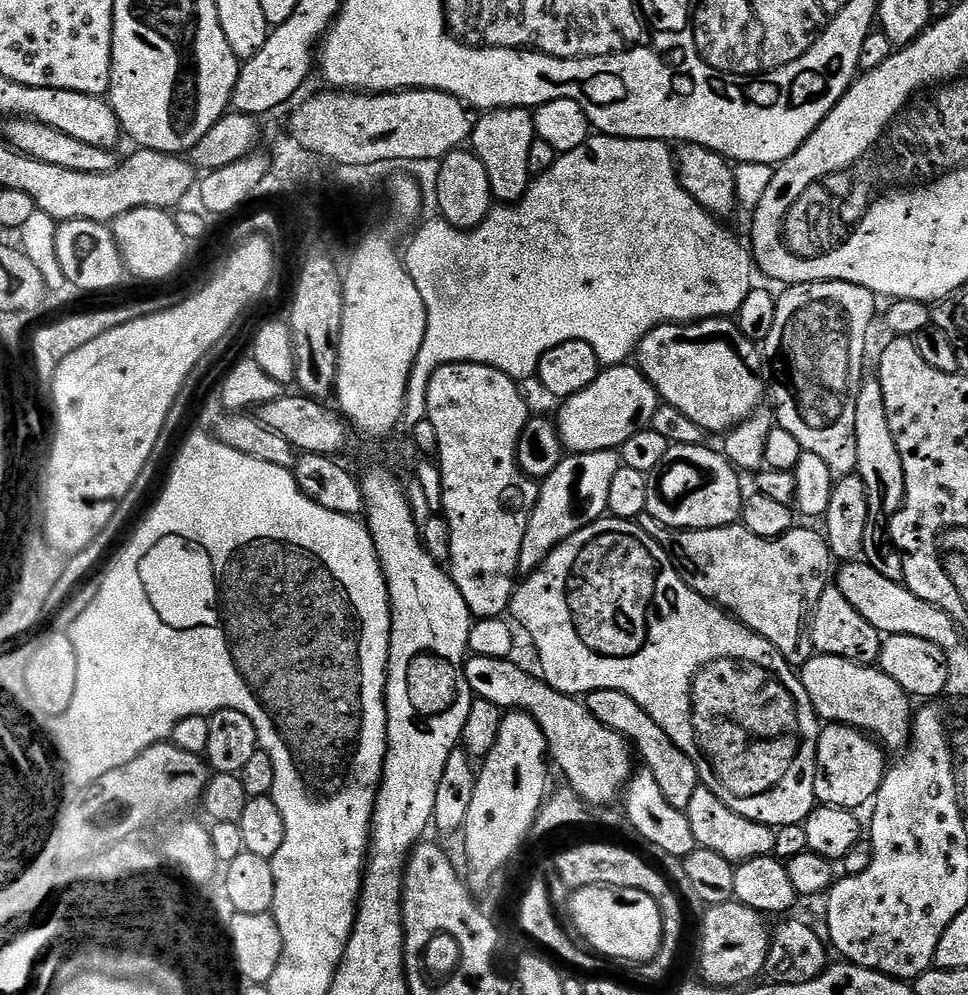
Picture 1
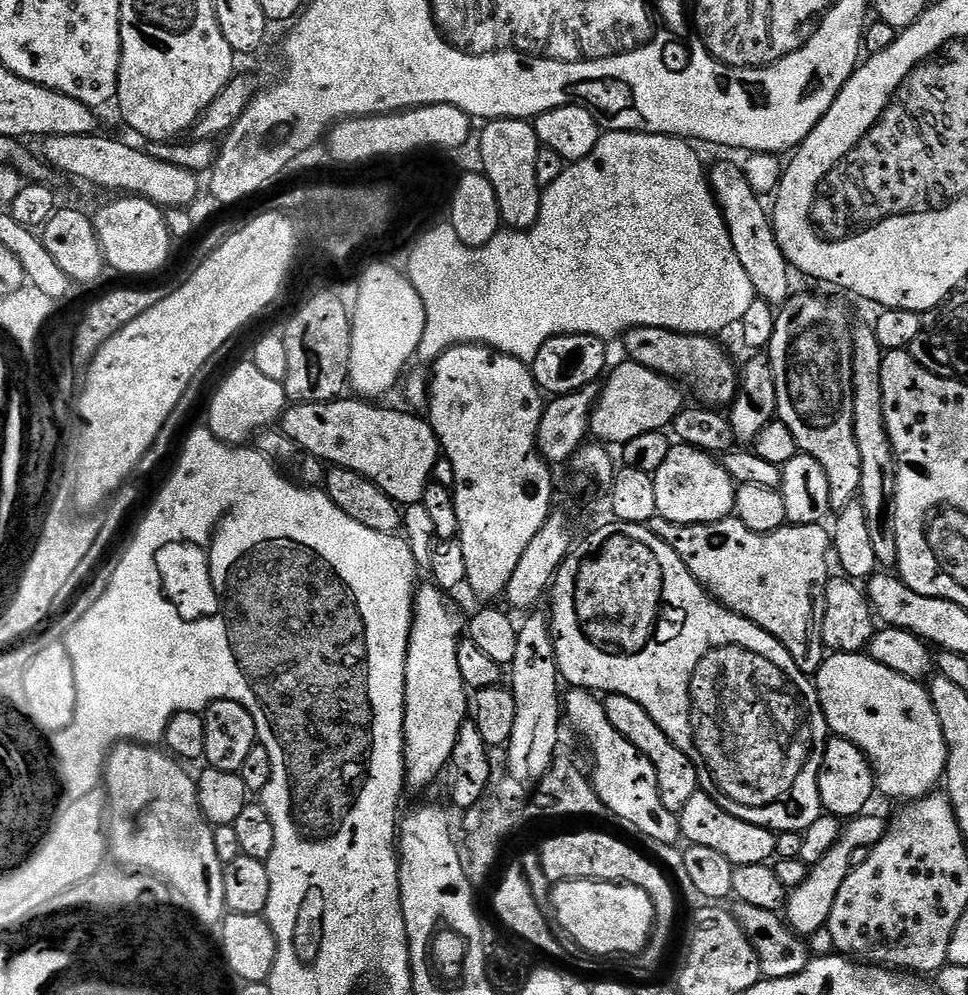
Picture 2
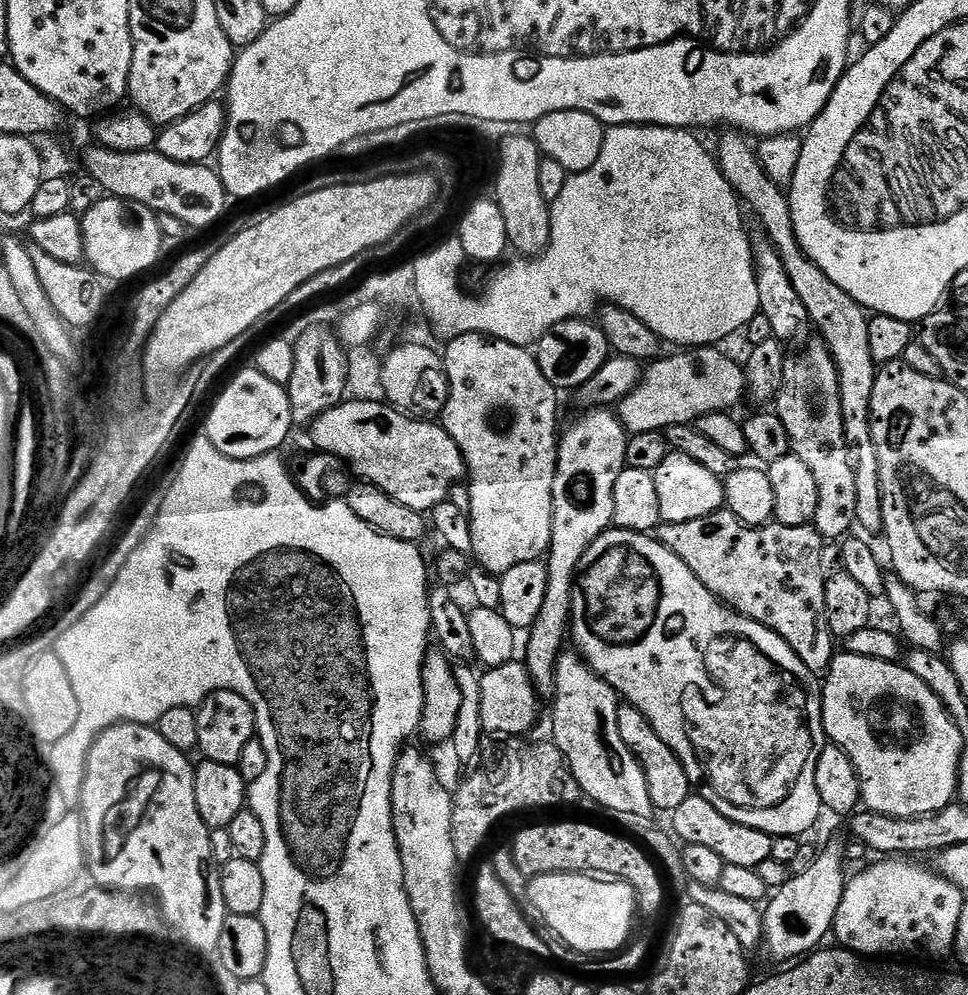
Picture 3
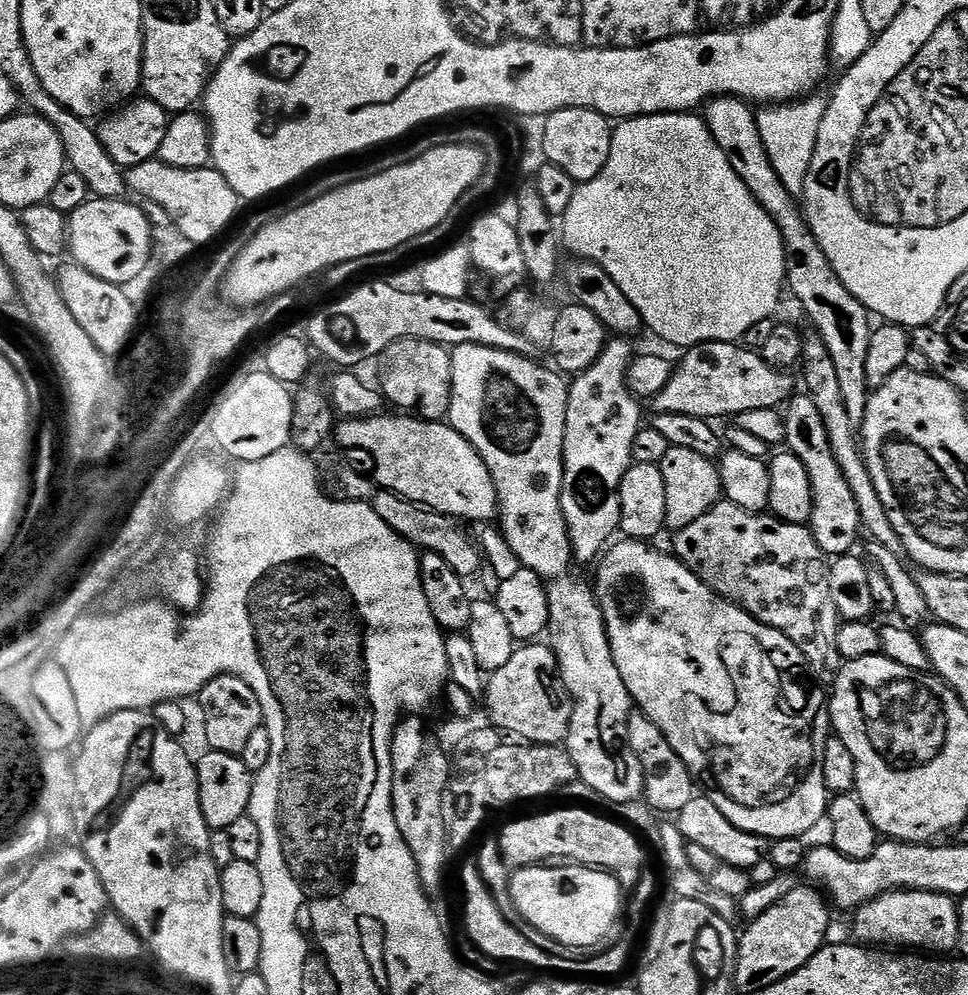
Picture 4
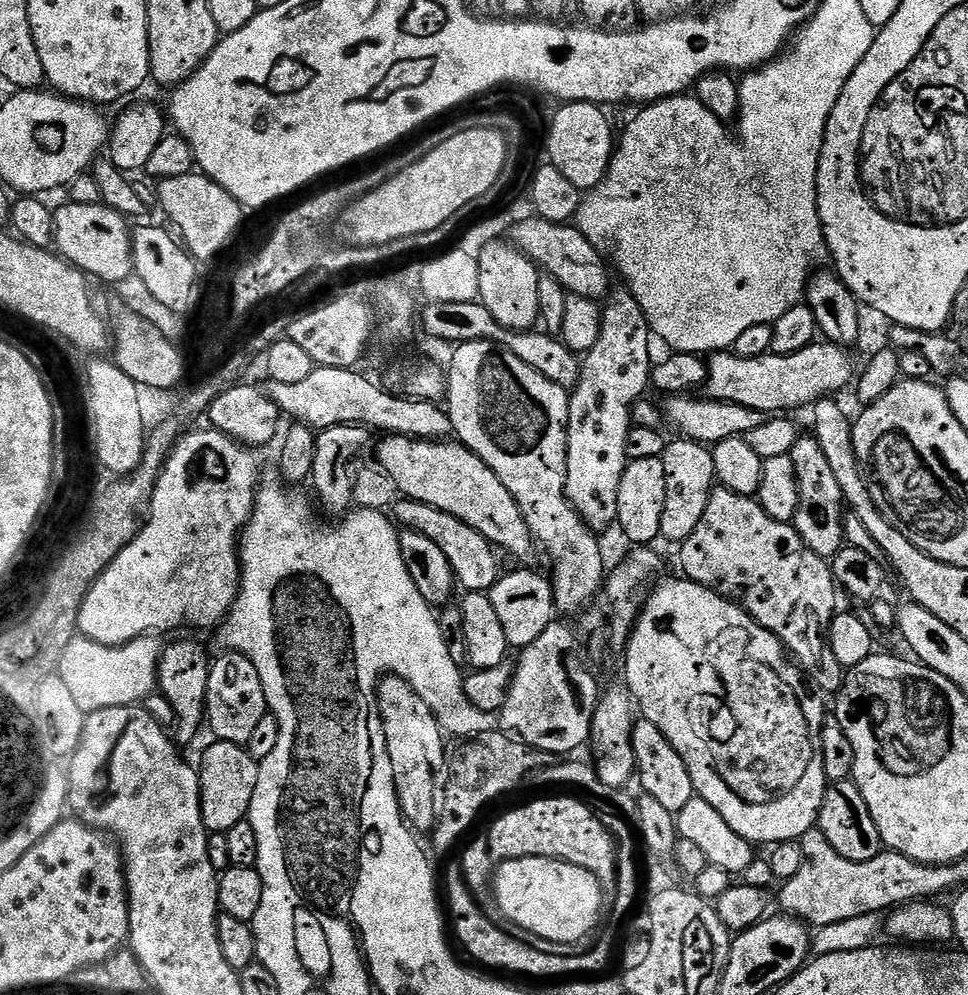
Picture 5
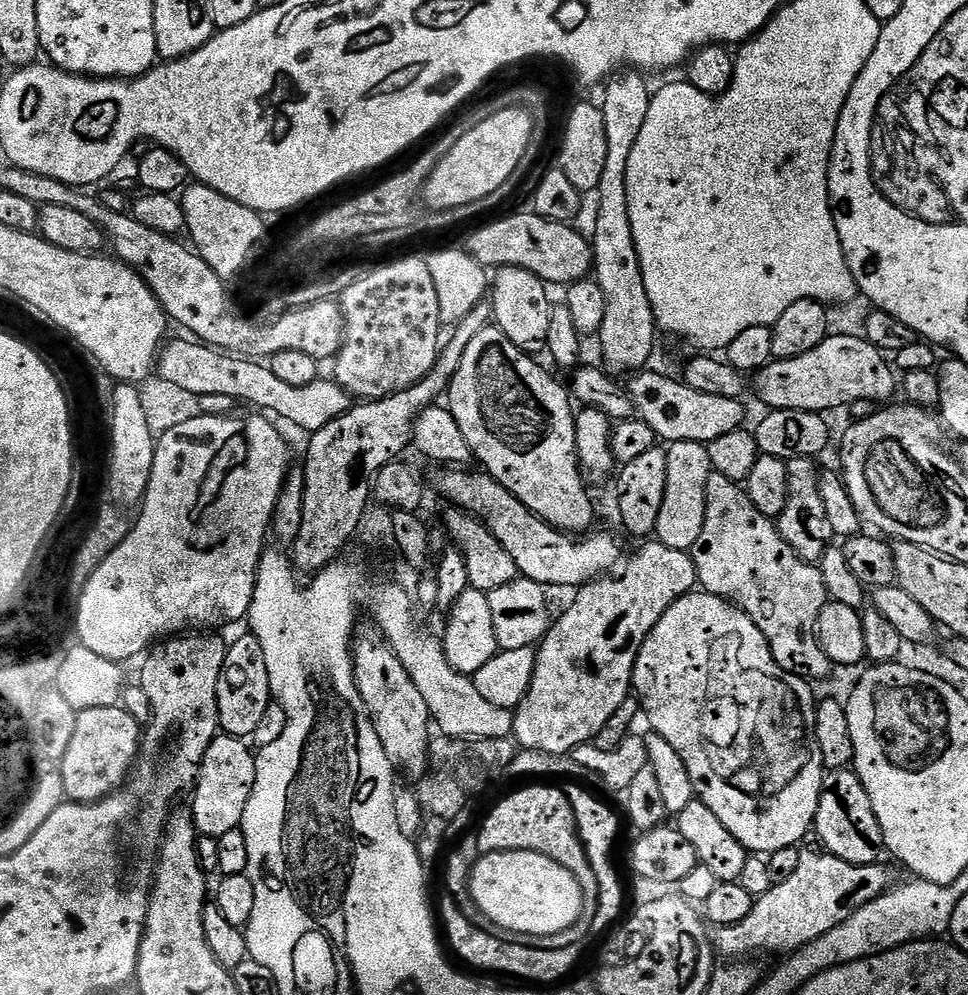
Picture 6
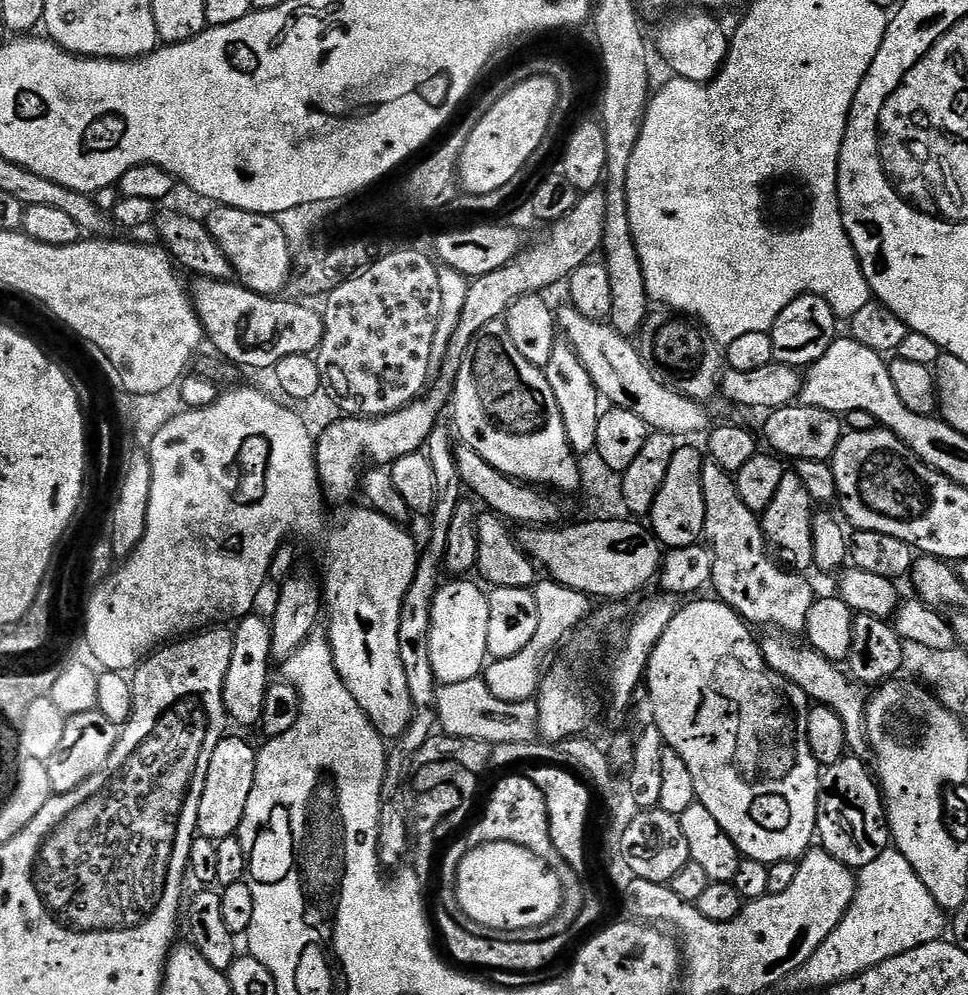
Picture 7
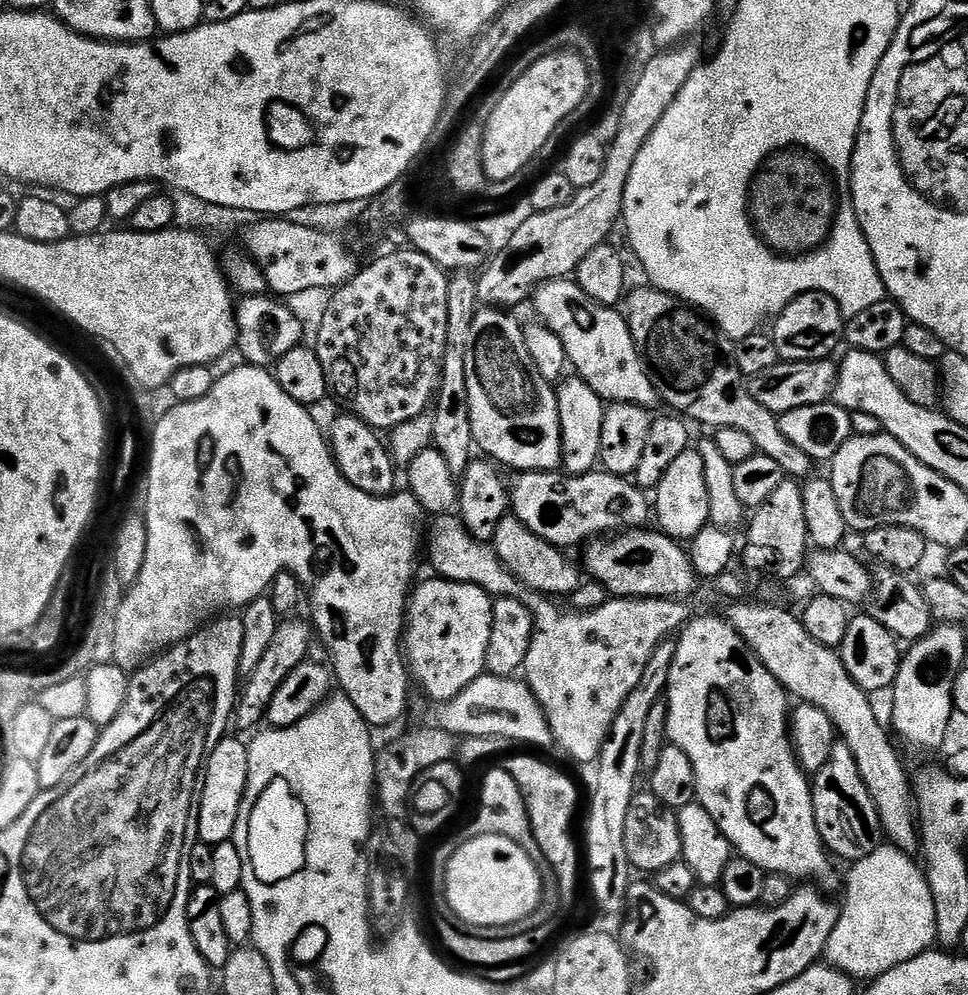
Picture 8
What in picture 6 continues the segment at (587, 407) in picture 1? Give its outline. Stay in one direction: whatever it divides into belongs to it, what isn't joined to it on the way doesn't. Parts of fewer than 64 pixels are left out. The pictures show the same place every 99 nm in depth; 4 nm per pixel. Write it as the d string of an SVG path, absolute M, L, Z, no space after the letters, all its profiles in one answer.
M828 336L810 354L802 354L798 358L789 360L773 359L771 363L755 373L756 392L769 409L775 410L802 410L803 412L818 412L828 414L831 408L843 409L845 406L856 403L860 399L877 402L888 402L893 399L892 391L897 391L898 380L894 375L894 368L886 361L885 353L874 347L870 341L862 338L830 337Z

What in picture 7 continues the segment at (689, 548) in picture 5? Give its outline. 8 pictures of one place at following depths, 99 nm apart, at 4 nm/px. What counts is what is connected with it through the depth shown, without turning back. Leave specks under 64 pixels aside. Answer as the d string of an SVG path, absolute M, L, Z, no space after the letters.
M711 458L705 459L702 470L702 498L706 498L703 539L714 558L711 587L716 588L715 595L749 625L769 624L769 629L784 634L803 633L814 599L811 586L801 573L777 563L764 537L761 517L742 502L733 473L722 470Z

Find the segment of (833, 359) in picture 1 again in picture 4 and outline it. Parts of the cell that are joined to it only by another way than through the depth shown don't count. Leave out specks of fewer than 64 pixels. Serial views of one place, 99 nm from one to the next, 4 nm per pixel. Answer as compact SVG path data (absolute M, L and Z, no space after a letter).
M807 394L793 395L791 399L787 401L786 409L783 413L784 425L786 426L786 448L787 451L792 452L801 462L802 466L806 466L806 474L810 474L810 490L812 491L812 519L810 521L810 527L812 530L812 537L814 542L818 542L818 546L823 550L825 557L835 558L837 556L846 556L853 551L852 548L856 544L856 539L862 536L862 529L860 526L860 515L858 514L858 502L854 499L854 494L850 490L850 482L846 482L846 474L842 474L842 466L838 466L838 458L834 458L834 450L830 448L830 438L826 434L826 422L822 422L822 414L818 412L818 406L814 404L811 396Z

